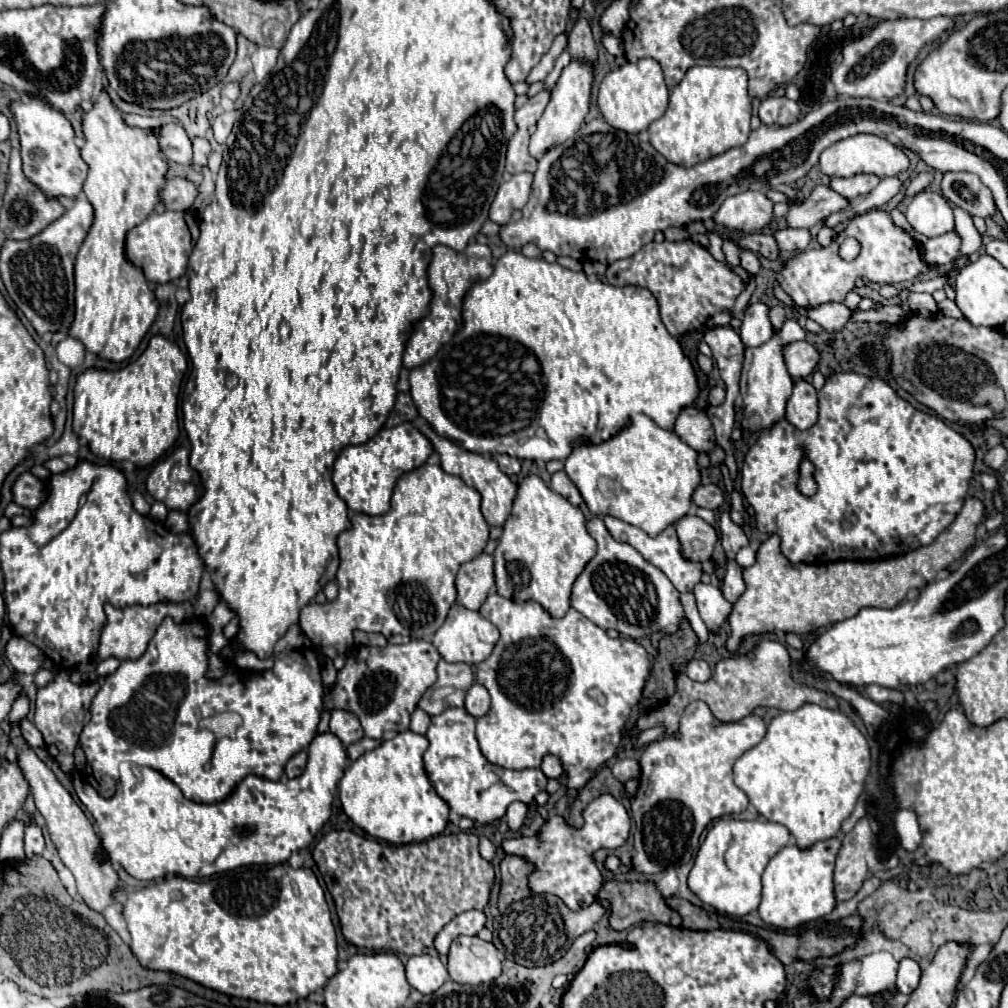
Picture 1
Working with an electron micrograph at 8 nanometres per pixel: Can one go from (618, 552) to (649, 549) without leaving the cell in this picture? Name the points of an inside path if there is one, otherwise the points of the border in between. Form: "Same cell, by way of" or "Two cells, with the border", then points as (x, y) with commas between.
Two cells, with the border (606, 528), (616, 541), (631, 545), (636, 551), (640, 552), (640, 555), (646, 561), (652, 563), (654, 567), (658, 567), (664, 573)

